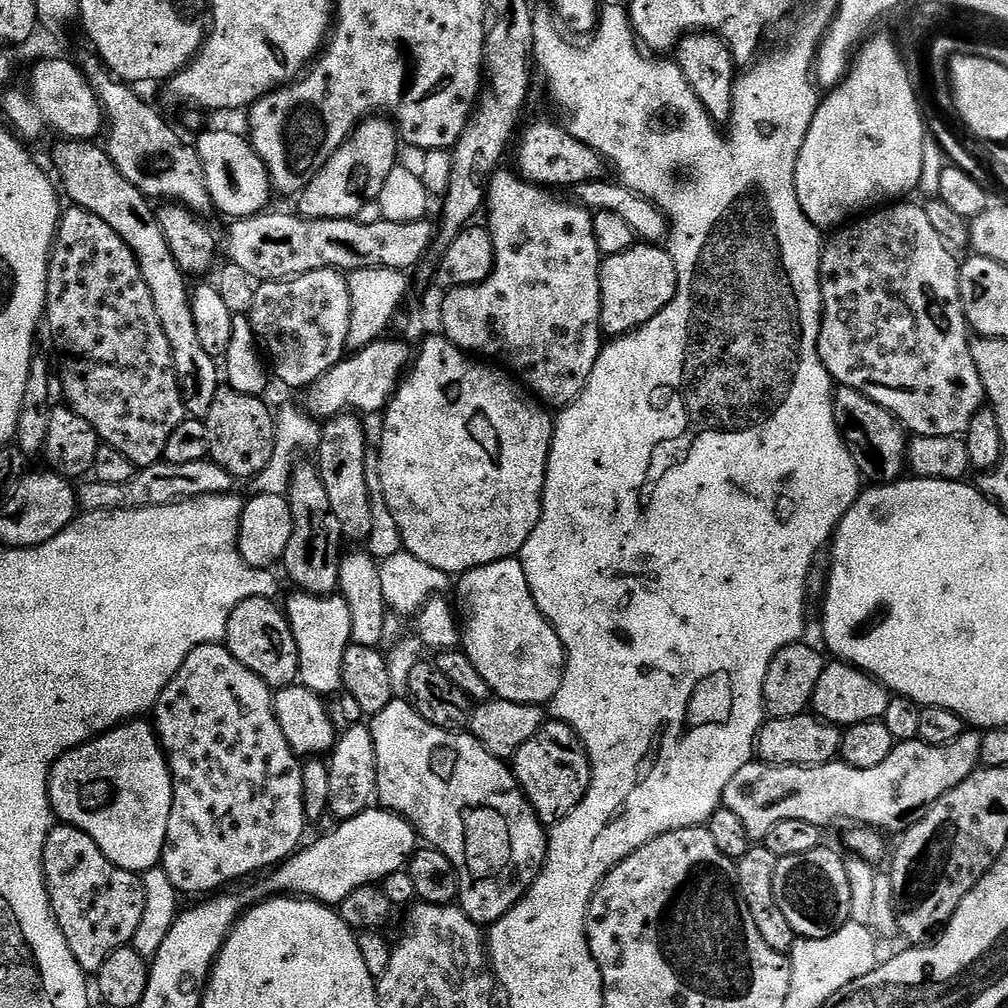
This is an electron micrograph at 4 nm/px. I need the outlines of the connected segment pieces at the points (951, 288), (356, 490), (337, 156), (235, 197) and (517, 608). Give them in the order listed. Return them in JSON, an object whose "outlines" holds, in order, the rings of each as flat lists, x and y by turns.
{"outlines":[[[892,202,879,210,872,210,861,215,855,222,833,231,829,235,833,236,829,240,827,237,826,243,821,247,820,293,824,303,824,312,820,316,818,354,822,358,822,366,826,366,826,370,839,387,853,388,858,394,870,398,870,402,874,402,885,408,890,414,894,414,912,436,963,437,964,433,968,431,974,414,985,407,986,397,982,378,978,374,978,366,974,366,970,354,972,340,970,339,968,318,964,315,964,303,960,297,961,261,956,260,957,253,939,236,937,230,934,230,933,223,927,218,924,207,919,203,917,205,904,203,908,202]],[[341,414,323,421,320,430,320,445,314,453,314,463,326,486,326,498,330,498,330,510,340,527,340,535,345,541,367,541,371,533,374,515,371,514,371,498,367,492,366,473,363,466,368,451,364,445,364,424,356,414]],[[391,119,361,120,348,136,348,141,332,155,330,162,326,162,326,166,322,166,322,170,318,170,315,178,308,181,304,191,299,193,299,215,306,216,309,220,318,218,350,220,359,217,360,211,368,203,372,204,378,200,386,178,398,165,396,155,399,154,400,148,402,149,402,141]],[[216,128,213,132,201,131,200,137,194,140,194,147,198,158,202,158,202,168,206,174,206,186,210,190,213,207,218,213,228,216,232,220,241,220,247,216,256,216,269,207,268,199,274,196,274,189,268,178,268,168,262,158,252,148,251,139,239,136,236,132,227,132,224,128]],[[509,558,478,566,457,580,460,581,454,584,454,604,458,609,462,651,470,658,474,670,486,678,486,686,490,686,492,696,519,704,547,705,554,694,558,694,558,686,562,686,566,653,558,634,538,610,530,594,530,582,526,582,526,570,522,570,519,559]]]}

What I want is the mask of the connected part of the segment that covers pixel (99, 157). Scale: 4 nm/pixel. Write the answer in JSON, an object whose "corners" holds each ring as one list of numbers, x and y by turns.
{"corners":[[63,138,55,142,57,144,52,148,52,164,56,167,55,175,63,195,67,199,69,196,72,199,69,201,75,207,84,208,90,214,102,218,102,222,106,222,106,226,110,226,110,230,114,230,114,234,118,234,118,238,130,246,142,270,142,278,146,278,146,286,150,286,150,298,154,298,158,322,162,322,162,330,166,330,166,342,170,342,185,413,192,418,203,418,214,402,214,394,222,386,222,372,217,357,206,354,198,338,190,284,188,288,190,280,178,266,166,242,166,234,162,234,162,226,158,226,153,201,144,196,142,190,134,186,134,182,126,182,126,178,118,174,118,166,110,162,107,151,101,145,99,148,99,143]]}

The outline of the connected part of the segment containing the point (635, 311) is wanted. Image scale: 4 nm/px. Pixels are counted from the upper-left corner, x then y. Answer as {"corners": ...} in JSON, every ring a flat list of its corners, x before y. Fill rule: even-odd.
{"corners":[[636,242,622,254,603,257,600,265,602,314,600,331,605,337,615,338,641,328,676,297,678,274,667,247,652,242]]}

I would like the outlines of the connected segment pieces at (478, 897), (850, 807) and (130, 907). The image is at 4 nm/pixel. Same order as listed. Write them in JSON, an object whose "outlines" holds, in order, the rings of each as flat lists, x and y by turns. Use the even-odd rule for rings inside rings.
{"outlines":[[[404,698,392,699,386,706,386,710,382,710,376,716,371,717,370,727,372,729,372,737,376,743,376,769,378,770,378,778,376,779,375,799,378,801,379,807,389,812,395,812,397,816,404,817,416,829,419,839,425,845,437,848,439,852,446,854,446,858,450,858,450,862,458,874,458,882,460,883,458,907,476,924,481,926,495,924,516,903,528,895,528,891,532,888,532,883,540,876,544,859,548,853,548,832,546,831,545,825,541,824,539,818,534,814,534,810,528,804,528,799,524,796,519,782,516,781,516,775,512,773,511,767,505,761,499,760,494,754,487,752,482,746,482,742,474,739,471,732,467,730,447,732,445,728,439,728,430,722,426,722,426,718,418,715,412,709,412,705]],[[966,730,946,746,930,746,919,738,906,740,893,747,886,762,878,762,878,766,869,768,854,768,843,762,813,768,753,762,742,766,742,770,738,770,734,778,730,778,730,786,726,786,722,804,723,807,734,810,734,814,738,814,739,820,746,826,746,834,750,834,753,842,763,841,764,836,770,834,770,829,778,826,778,822,786,822,786,818,810,822,821,830,828,830,831,824,845,823,844,825,848,826,874,828,881,834,900,834,911,828,917,817,927,812,934,802,938,802,942,794,966,782,966,778,970,778,970,774,976,771,980,764,980,737,979,731]],[[57,823,52,827,44,843,44,881,48,887,52,913,66,938,66,946,70,946,70,954,74,954,85,974,95,974,102,962,114,954,114,950,131,945,146,904,143,882,137,873,114,866,114,862,98,850,94,838,69,824]]]}

